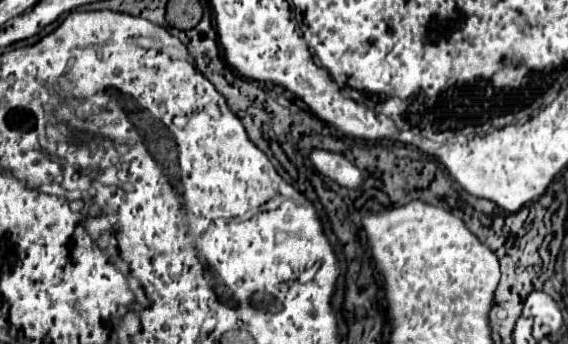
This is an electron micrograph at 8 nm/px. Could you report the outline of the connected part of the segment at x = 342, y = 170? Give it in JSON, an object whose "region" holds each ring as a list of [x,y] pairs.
{"region":[[[312,149],[310,161],[318,173],[330,177],[332,181],[338,181],[342,187],[348,187],[348,189],[360,187],[360,183],[364,179],[362,171],[356,165],[352,165],[350,161],[346,161],[346,157],[340,153],[332,153],[332,151],[324,151],[324,149]]]}

